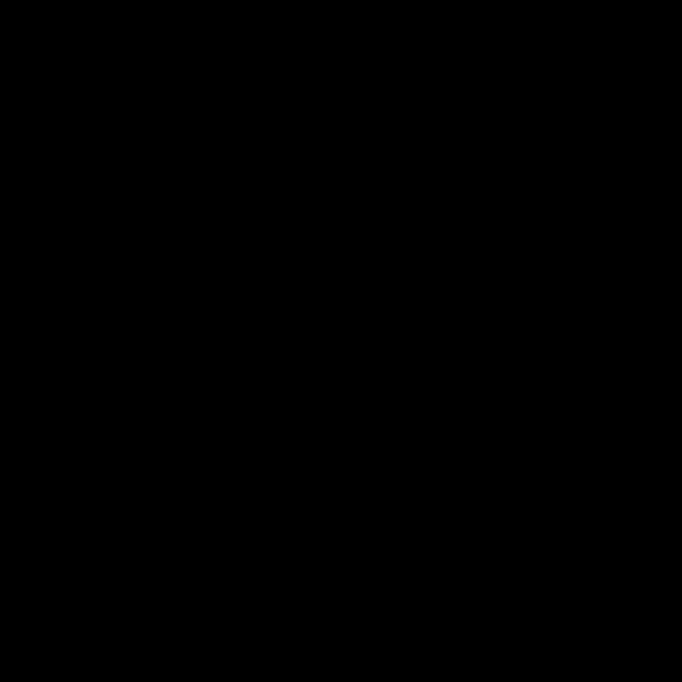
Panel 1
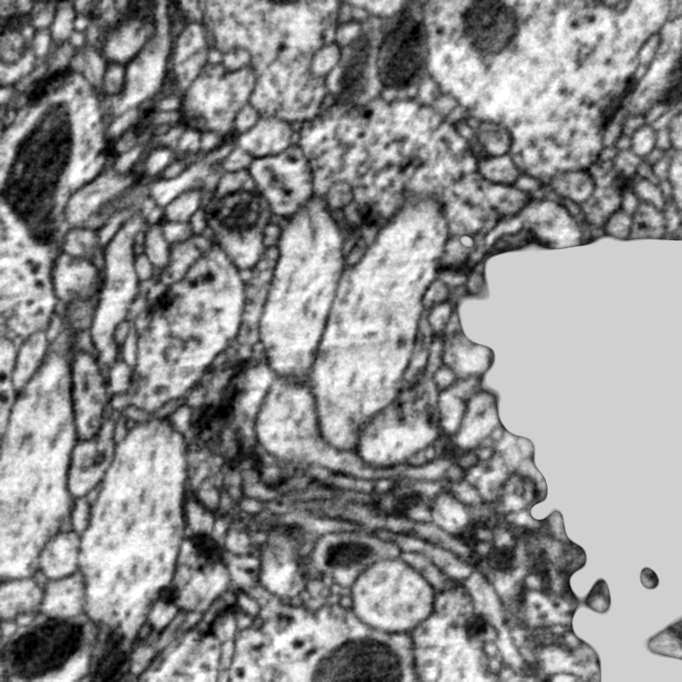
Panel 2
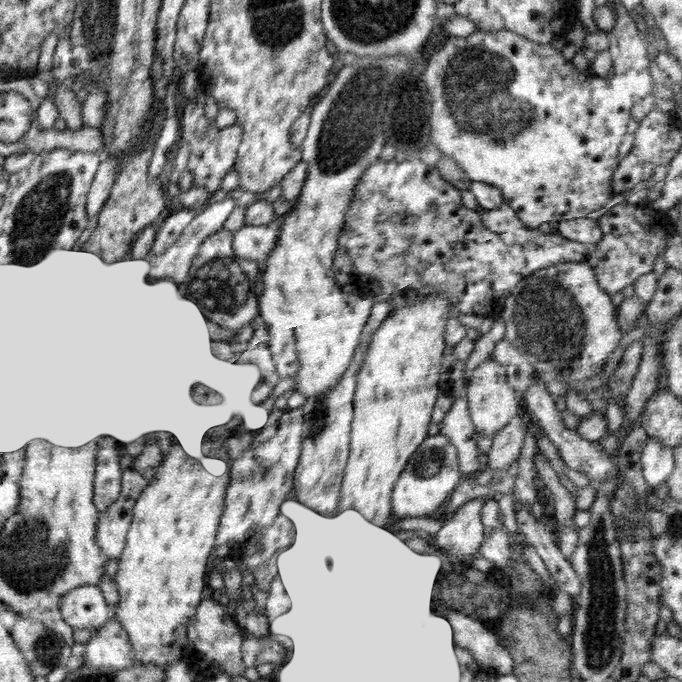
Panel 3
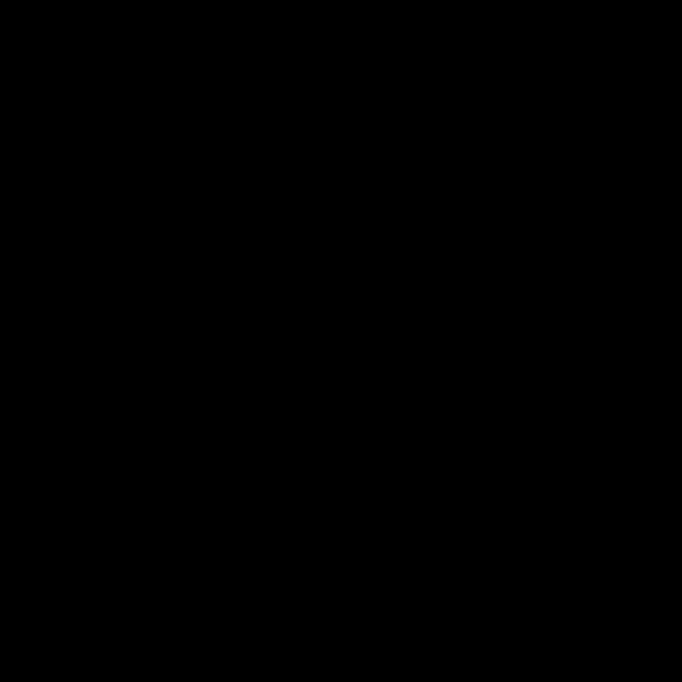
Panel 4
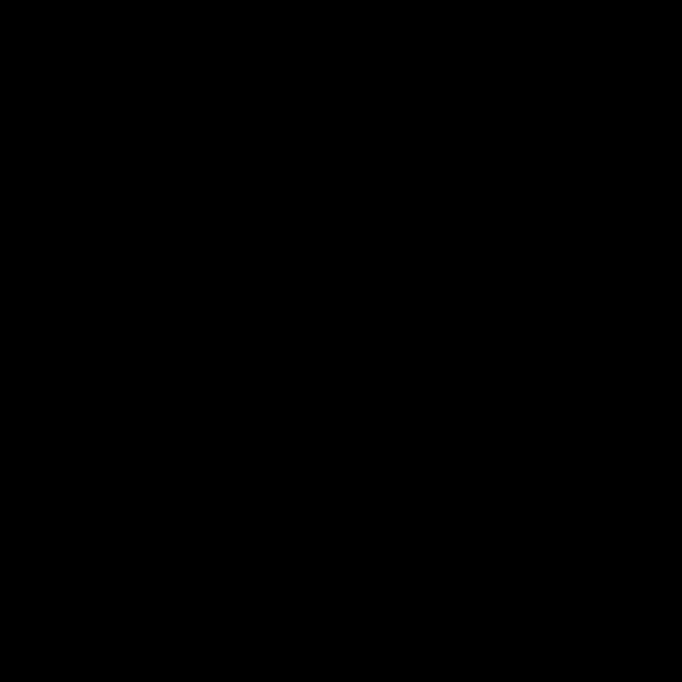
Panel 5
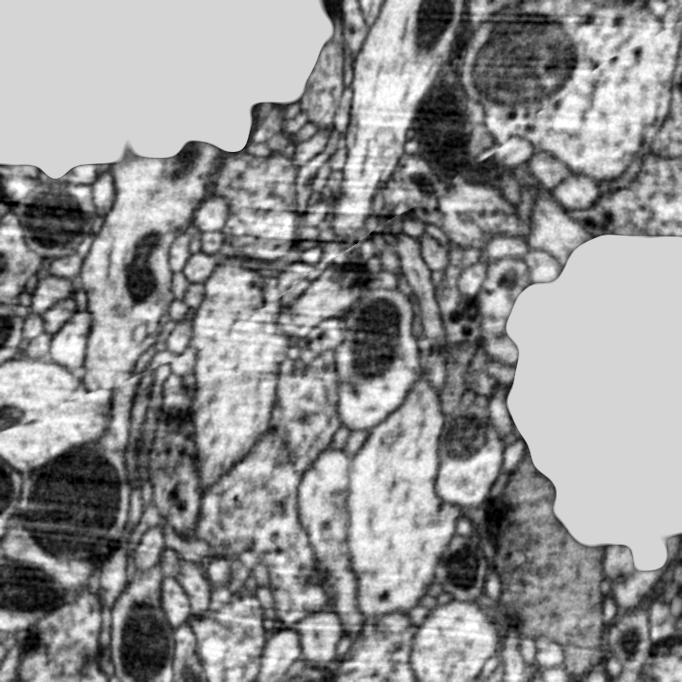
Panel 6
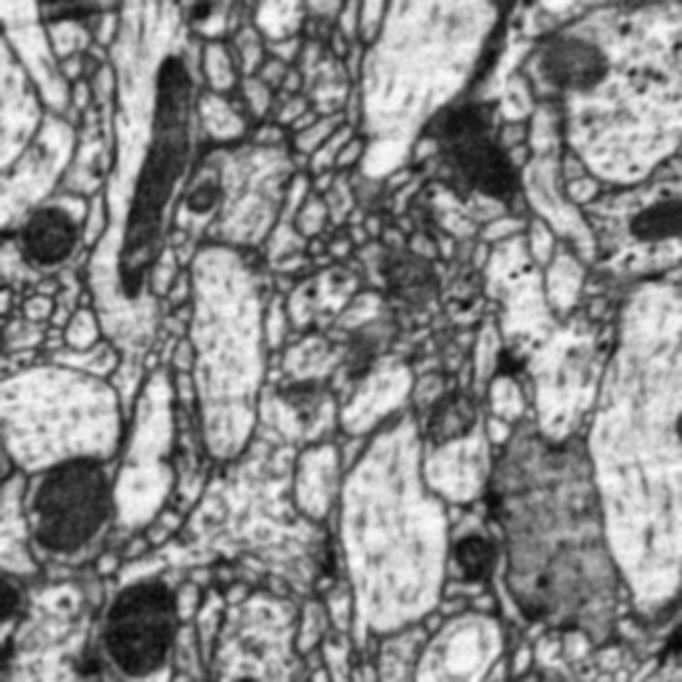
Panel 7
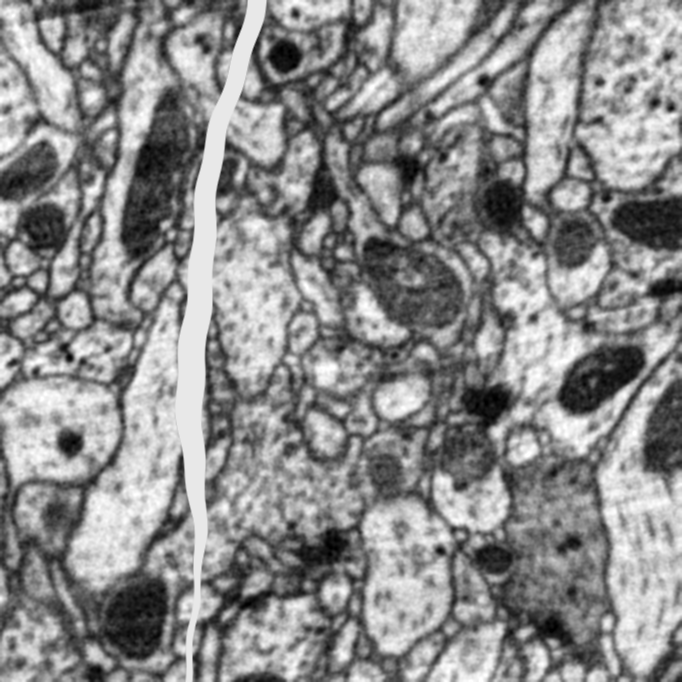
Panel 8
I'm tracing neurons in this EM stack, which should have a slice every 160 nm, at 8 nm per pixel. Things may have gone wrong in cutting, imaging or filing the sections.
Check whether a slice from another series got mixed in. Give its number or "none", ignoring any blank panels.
none

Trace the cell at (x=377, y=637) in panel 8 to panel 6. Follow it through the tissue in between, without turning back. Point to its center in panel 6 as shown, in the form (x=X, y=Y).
(x=400, y=532)

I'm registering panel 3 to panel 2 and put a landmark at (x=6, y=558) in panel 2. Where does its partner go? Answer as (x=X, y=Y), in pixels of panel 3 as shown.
(x=32, y=611)

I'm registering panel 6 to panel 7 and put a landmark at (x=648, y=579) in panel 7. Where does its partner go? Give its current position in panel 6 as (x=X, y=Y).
(x=631, y=599)

